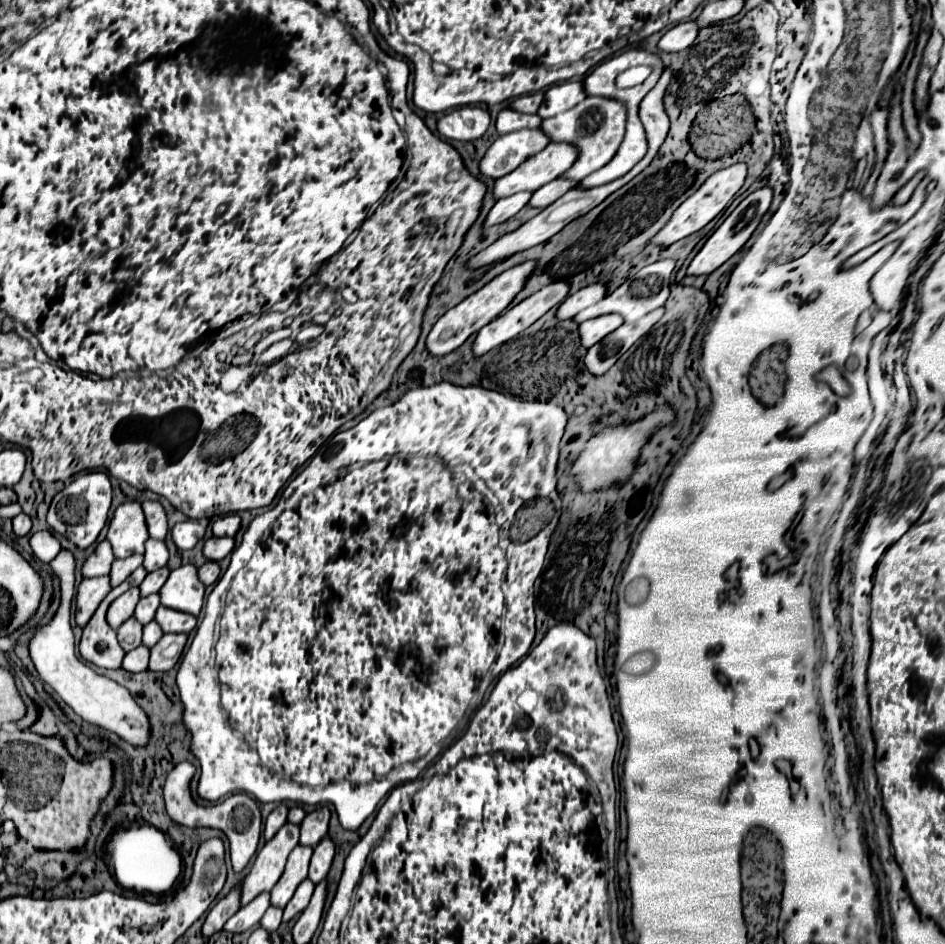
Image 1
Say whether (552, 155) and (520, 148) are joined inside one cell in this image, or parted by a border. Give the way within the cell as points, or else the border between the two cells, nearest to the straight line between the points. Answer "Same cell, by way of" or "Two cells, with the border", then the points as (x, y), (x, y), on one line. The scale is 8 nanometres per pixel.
Two cells, with the border (496, 180), (517, 169), (532, 155), (543, 151), (549, 143)

